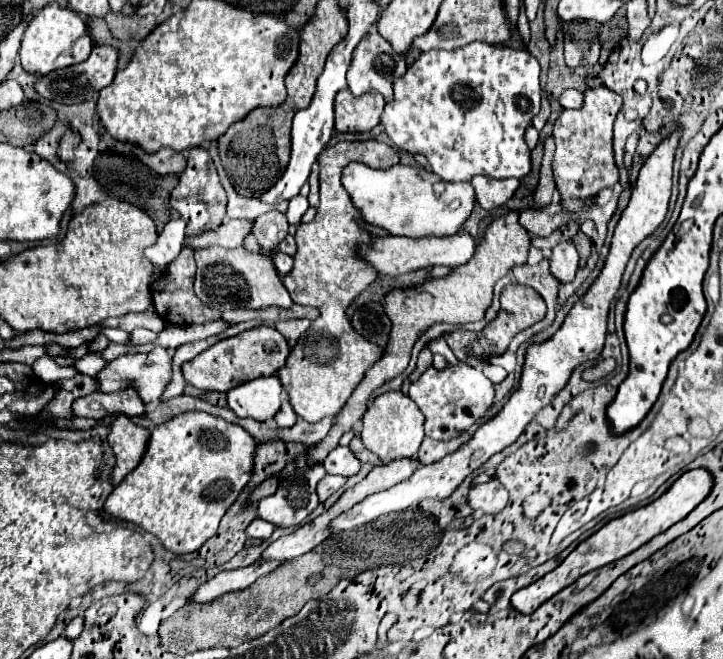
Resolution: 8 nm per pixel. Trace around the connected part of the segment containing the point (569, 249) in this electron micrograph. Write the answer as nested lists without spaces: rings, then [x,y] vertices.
[[[560,241],[550,255],[550,273],[560,283],[570,283],[578,269],[578,251],[572,241]]]

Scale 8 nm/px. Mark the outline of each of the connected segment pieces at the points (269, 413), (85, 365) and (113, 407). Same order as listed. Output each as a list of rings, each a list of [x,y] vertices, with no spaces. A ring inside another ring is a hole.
[[[276,375],[258,377],[230,389],[226,397],[228,397],[228,407],[238,417],[266,421],[266,419],[272,419],[280,411],[282,385]]]
[[[88,353],[88,355],[84,355],[82,359],[74,361],[74,367],[76,367],[80,373],[84,373],[84,375],[94,377],[100,369],[106,367],[106,363],[108,363],[108,361],[104,361],[102,357],[98,357],[98,355],[94,355],[94,353]]]
[[[124,389],[118,393],[90,393],[76,399],[72,409],[76,417],[90,419],[102,419],[114,413],[124,413],[126,417],[138,417],[146,413],[144,403],[134,389]]]

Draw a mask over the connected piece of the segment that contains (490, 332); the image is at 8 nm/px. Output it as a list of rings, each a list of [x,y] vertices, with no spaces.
[[[510,283],[510,285],[506,285],[506,287],[502,289],[500,311],[498,311],[498,315],[496,315],[494,321],[490,321],[490,323],[488,323],[482,331],[478,331],[478,333],[472,333],[472,331],[466,331],[466,329],[460,327],[460,329],[456,329],[456,331],[444,335],[444,339],[446,339],[448,347],[454,351],[454,355],[458,357],[458,361],[468,363],[468,365],[476,365],[476,363],[480,363],[480,361],[484,361],[484,359],[502,355],[502,353],[508,349],[512,337],[514,337],[518,331],[522,331],[522,329],[534,325],[534,323],[540,321],[544,315],[546,315],[546,303],[544,303],[544,299],[542,299],[540,293],[536,293],[530,285]]]

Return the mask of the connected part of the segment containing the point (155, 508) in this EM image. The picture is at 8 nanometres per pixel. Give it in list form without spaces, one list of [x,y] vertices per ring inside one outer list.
[[[186,411],[158,425],[150,433],[150,441],[140,465],[132,473],[128,473],[120,485],[114,487],[104,503],[104,509],[118,519],[136,523],[144,531],[156,535],[164,543],[164,547],[176,555],[198,551],[212,535],[216,535],[226,509],[236,501],[244,485],[250,481],[254,451],[254,437],[240,425],[228,423],[222,417],[214,417],[208,413]]]

